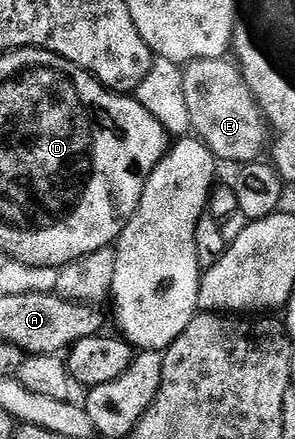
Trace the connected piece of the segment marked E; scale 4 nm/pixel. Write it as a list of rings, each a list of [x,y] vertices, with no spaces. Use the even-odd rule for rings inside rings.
[[[224,57],[186,64],[182,72],[192,132],[215,154],[216,160],[223,162],[224,159],[234,165],[262,160],[269,147],[269,124],[238,66],[230,58]]]

